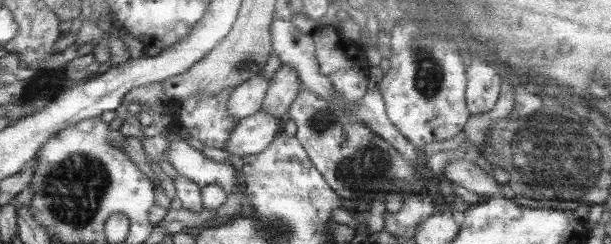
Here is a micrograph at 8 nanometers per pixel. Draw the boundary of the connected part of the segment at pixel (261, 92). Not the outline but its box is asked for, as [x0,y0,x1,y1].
[229,72,271,123]

